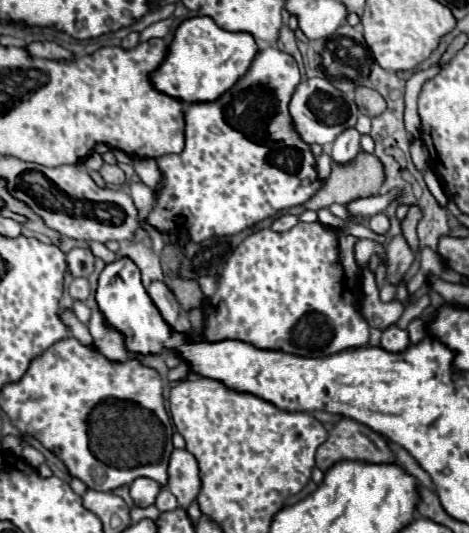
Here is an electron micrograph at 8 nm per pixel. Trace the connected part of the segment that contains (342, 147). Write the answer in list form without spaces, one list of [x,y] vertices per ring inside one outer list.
[[[347,129],[343,131],[335,141],[333,141],[333,147],[331,147],[331,159],[337,161],[337,163],[349,163],[359,151],[359,131],[357,129]]]

